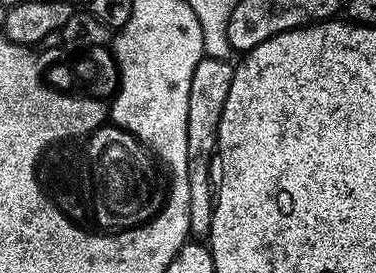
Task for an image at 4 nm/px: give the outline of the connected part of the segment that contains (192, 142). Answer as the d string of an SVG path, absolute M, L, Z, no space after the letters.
M203 57L195 65L195 73L191 77L191 93L187 97L187 149L189 150L189 188L191 201L189 202L189 230L194 236L205 237L209 234L209 226L213 220L213 204L215 202L215 187L209 184L209 155L217 150L217 130L219 121L223 117L223 105L227 105L227 93L231 93L233 80L232 62L217 57Z

